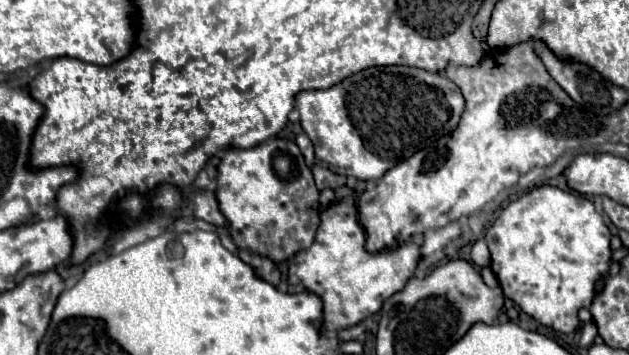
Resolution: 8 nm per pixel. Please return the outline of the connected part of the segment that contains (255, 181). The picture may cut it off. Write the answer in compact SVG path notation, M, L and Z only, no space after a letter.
M271 138L253 148L229 148L217 166L217 200L219 208L231 224L231 236L237 248L247 248L273 262L289 260L299 250L311 246L319 226L319 190L313 182L313 174L307 168L301 150L295 142L285 138Z

